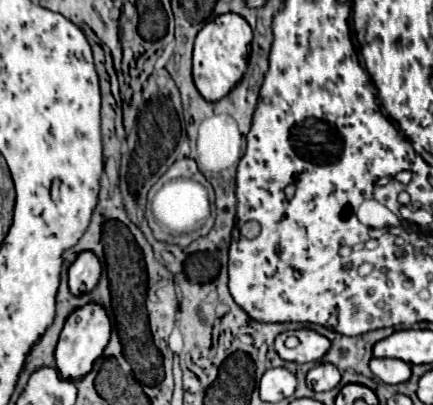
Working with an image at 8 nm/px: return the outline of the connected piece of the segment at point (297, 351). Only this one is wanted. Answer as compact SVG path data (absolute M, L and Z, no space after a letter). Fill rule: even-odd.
M298 329L298 331L288 331L288 333L280 333L276 337L276 353L284 359L284 361L294 361L294 363L310 363L310 361L320 361L328 349L330 349L330 341L322 335L318 335L316 331L312 329ZM290 335L296 335L300 339L298 347L294 349L288 349L284 345L284 341L290 337Z

